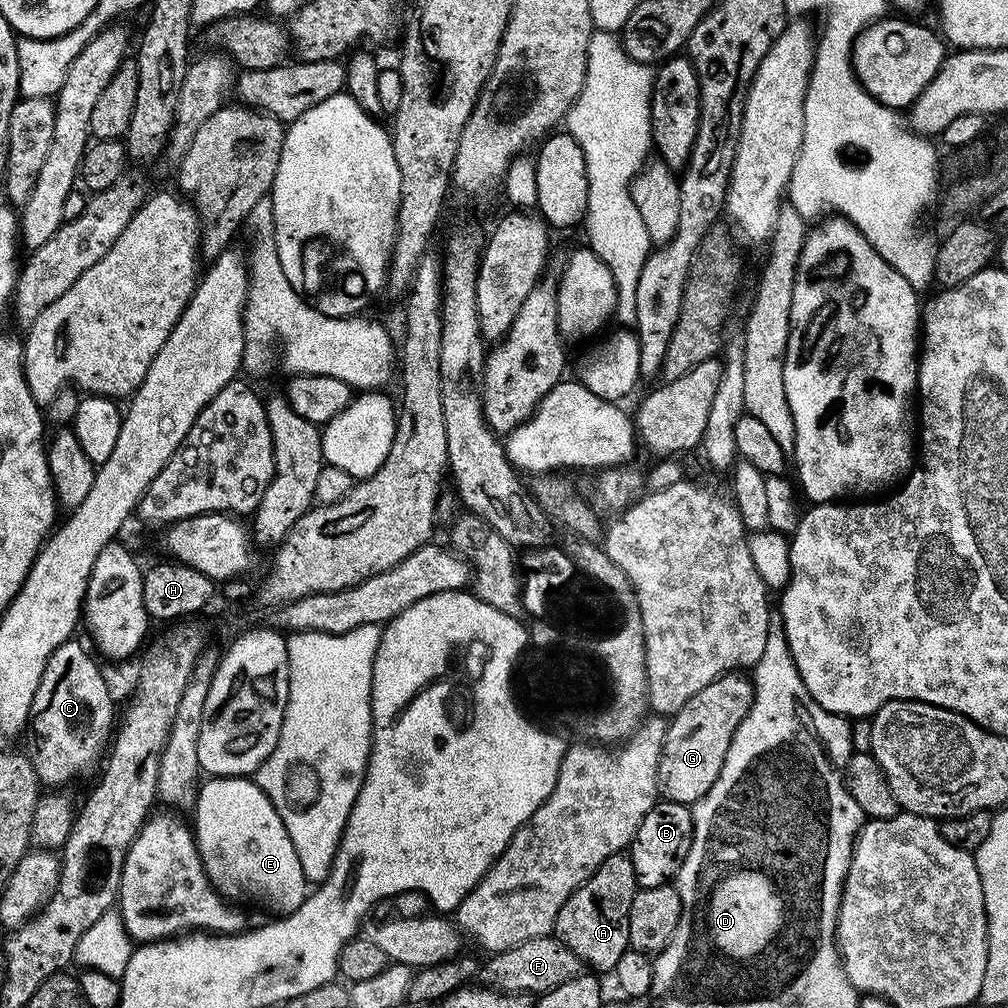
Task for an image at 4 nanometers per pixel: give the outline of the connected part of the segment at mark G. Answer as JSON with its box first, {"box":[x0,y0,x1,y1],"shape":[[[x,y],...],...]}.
{"box":[656,671,752,805],"shape":[[[739,671],[719,676],[710,686],[702,686],[694,698],[675,710],[676,717],[667,721],[664,745],[660,751],[660,764],[656,767],[656,787],[659,795],[670,802],[694,805],[718,782],[726,750],[752,705],[752,682]]]}

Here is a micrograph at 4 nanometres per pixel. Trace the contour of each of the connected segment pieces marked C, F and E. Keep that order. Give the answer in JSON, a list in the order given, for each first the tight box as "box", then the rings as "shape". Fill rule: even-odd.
[{"box":[30,640,118,786],"shape":[[[67,640],[54,650],[54,654],[50,654],[50,662],[46,662],[42,682],[38,682],[38,690],[34,694],[34,711],[30,717],[30,759],[44,786],[68,786],[64,784],[82,775],[87,768],[94,767],[96,763],[97,767],[109,747],[118,716],[118,708],[116,712],[112,705],[112,692],[95,658],[78,640]]]},{"box":[478,935,581,994],"shape":[[[555,935],[530,938],[501,952],[489,955],[483,961],[478,977],[481,985],[495,988],[498,992],[513,994],[539,994],[570,982],[570,978],[581,975],[580,959],[567,946],[557,940]],[[488,959],[488,960],[487,960]],[[533,992],[533,993],[532,993]]]},{"box":[194,776,310,917],"shape":[[[243,776],[205,779],[196,795],[194,815],[195,848],[200,851],[210,882],[221,896],[232,902],[249,900],[277,917],[288,916],[298,910],[298,906],[302,906],[304,899],[310,895],[310,882],[302,870],[302,862],[298,862],[298,854],[294,850],[294,842],[290,842],[290,834],[286,834],[284,819],[278,814],[278,810],[274,810],[270,798],[256,785],[255,779]]]}]

